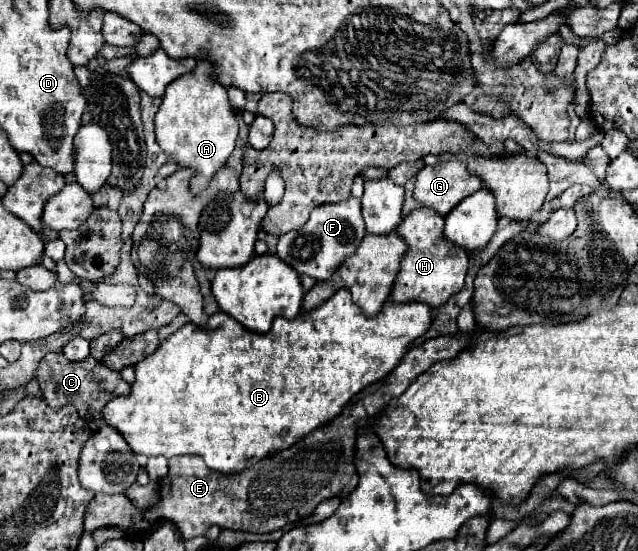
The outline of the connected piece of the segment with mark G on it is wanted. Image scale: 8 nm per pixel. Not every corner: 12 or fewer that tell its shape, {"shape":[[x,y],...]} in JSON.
{"shape":[[459,160],[423,166],[413,198],[447,216],[481,188]]}

